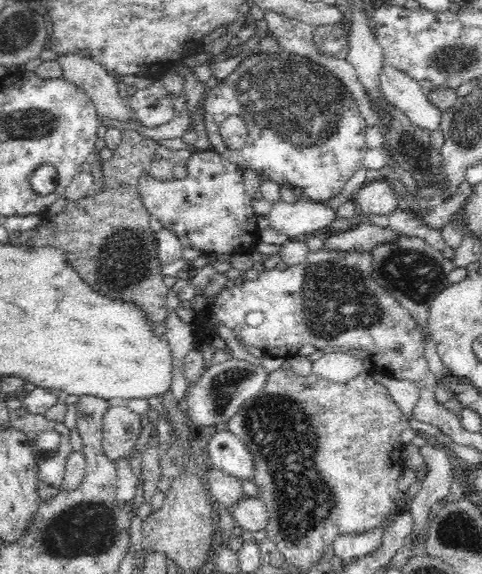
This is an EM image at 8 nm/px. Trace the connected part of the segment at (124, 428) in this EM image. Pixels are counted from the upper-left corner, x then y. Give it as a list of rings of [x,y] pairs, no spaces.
[[[110,403],[103,417],[102,449],[106,458],[116,462],[133,452],[142,431],[141,415],[123,404]]]

